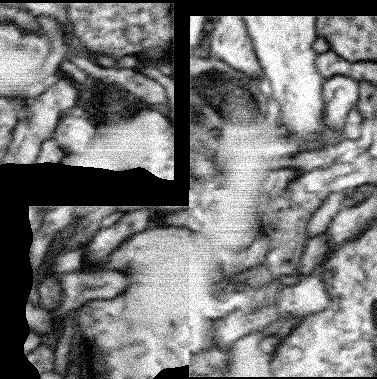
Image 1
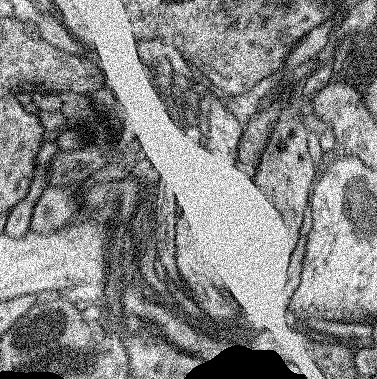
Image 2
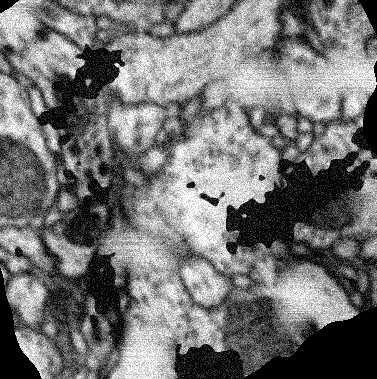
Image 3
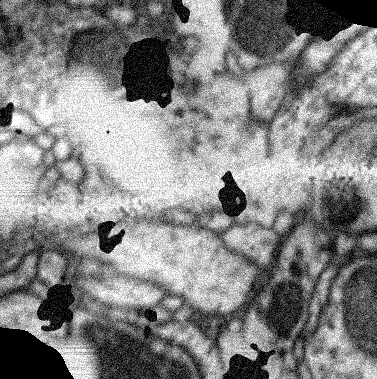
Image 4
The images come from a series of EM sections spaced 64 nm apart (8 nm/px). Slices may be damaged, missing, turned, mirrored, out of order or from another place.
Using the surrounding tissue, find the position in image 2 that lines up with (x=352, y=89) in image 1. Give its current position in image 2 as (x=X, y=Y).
(x=56, y=196)

